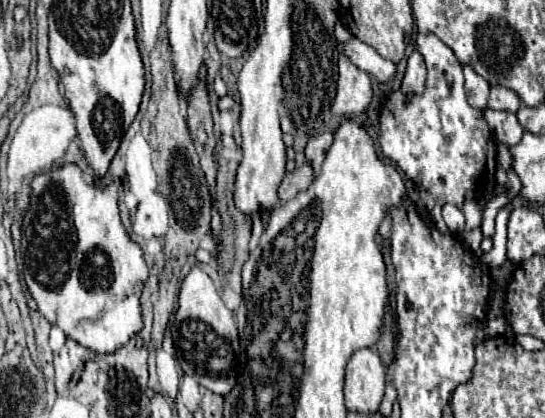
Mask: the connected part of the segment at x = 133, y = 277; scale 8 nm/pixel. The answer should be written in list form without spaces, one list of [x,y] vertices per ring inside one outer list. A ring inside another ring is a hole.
[[[66,164],[34,176],[32,192],[30,210],[26,212],[22,226],[22,260],[24,280],[38,304],[38,310],[52,326],[58,326],[66,338],[92,352],[112,354],[120,350],[144,326],[140,294],[148,278],[148,266],[140,246],[128,238],[120,222],[116,186],[110,184],[106,188],[98,188],[94,184],[86,184],[80,168],[76,164]]]

